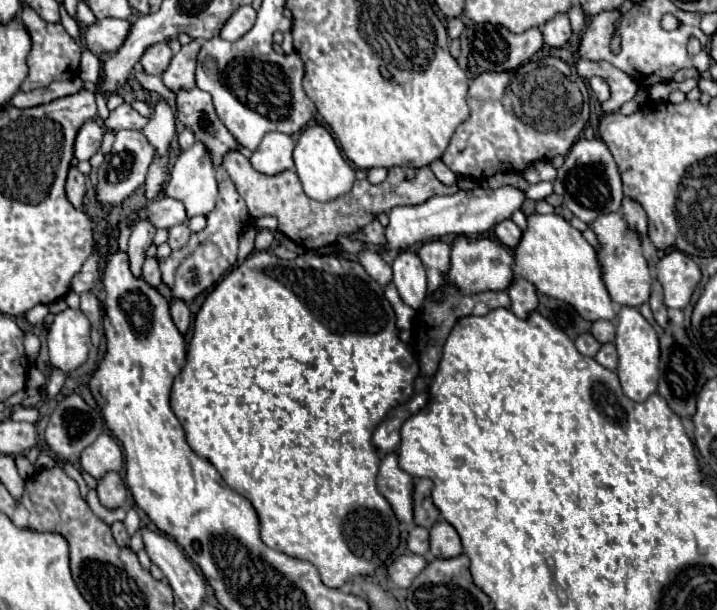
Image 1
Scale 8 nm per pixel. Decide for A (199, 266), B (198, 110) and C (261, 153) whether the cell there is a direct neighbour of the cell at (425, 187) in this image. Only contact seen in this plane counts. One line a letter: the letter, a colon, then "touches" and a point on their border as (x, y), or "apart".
A: touches (237, 191)
B: touches (225, 153)
C: touches (267, 174)

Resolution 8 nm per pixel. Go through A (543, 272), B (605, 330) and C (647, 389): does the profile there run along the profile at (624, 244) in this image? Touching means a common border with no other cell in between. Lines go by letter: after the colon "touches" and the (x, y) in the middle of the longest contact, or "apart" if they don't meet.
A: touches (603, 279)
B: apart
C: touches (628, 305)

